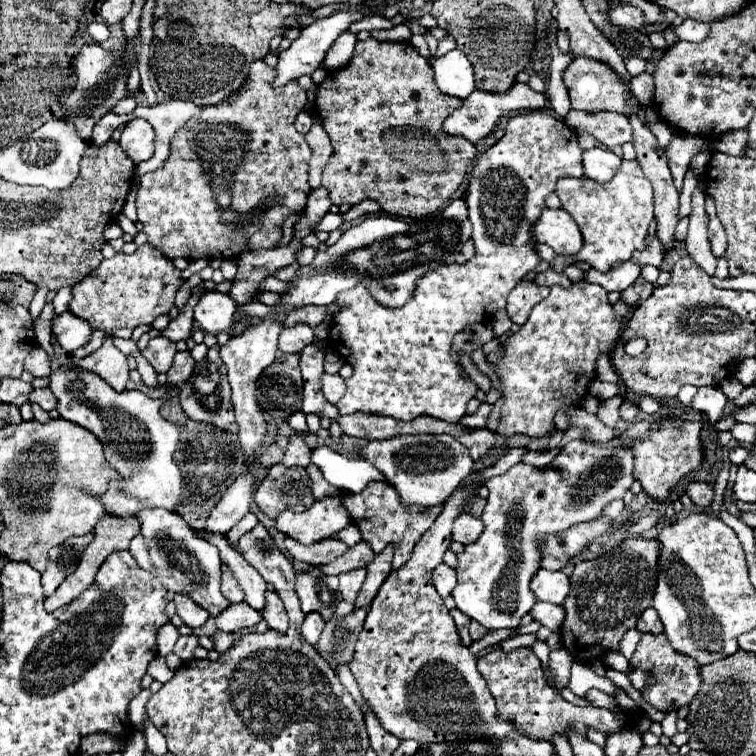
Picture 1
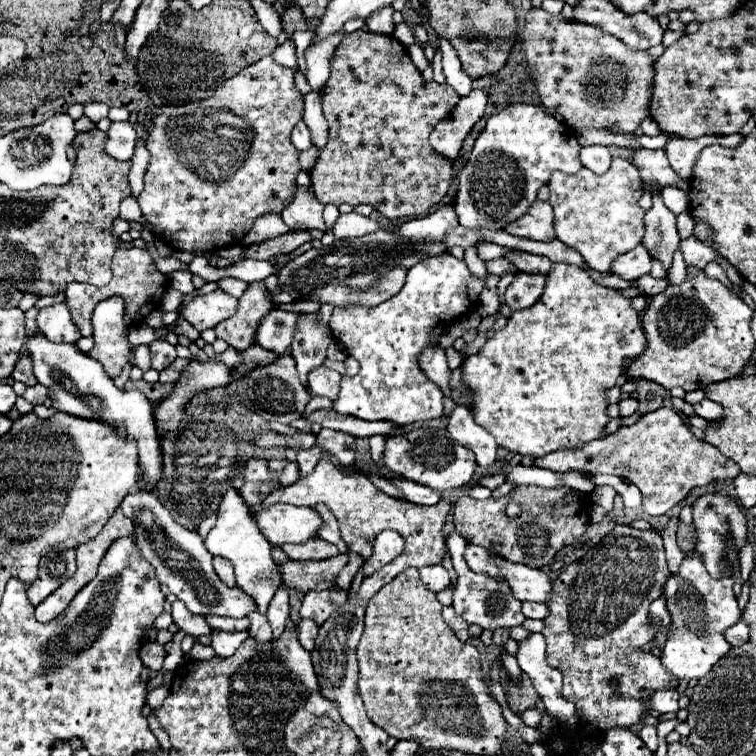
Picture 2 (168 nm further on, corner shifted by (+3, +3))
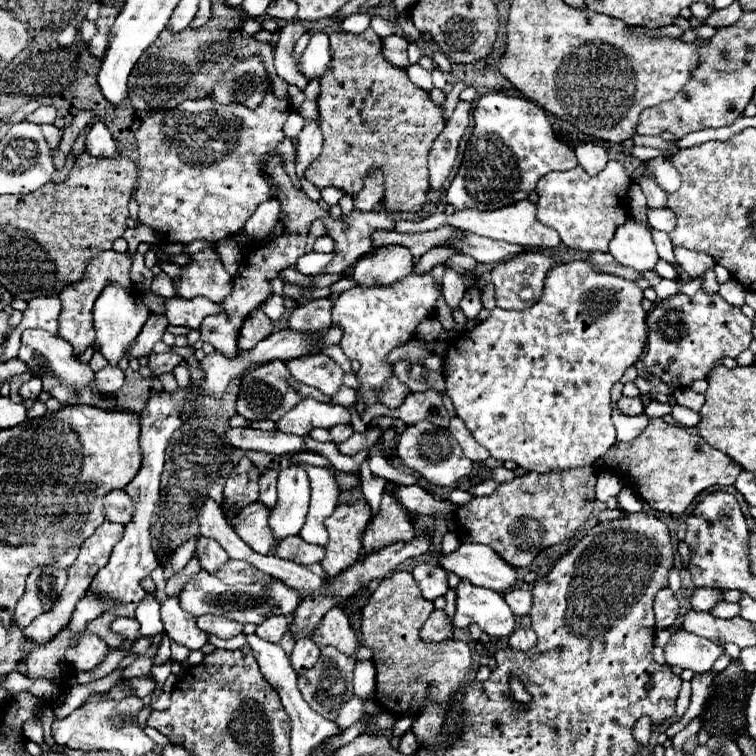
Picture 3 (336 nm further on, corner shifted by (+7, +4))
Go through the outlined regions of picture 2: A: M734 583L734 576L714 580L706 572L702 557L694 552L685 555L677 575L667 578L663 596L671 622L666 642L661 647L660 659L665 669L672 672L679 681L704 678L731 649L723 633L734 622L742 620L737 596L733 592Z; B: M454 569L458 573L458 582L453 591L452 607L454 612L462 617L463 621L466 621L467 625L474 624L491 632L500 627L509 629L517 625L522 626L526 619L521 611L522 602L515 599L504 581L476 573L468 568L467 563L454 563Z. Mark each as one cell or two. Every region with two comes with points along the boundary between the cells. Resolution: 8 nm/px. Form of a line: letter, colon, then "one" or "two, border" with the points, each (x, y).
A: one
B: one

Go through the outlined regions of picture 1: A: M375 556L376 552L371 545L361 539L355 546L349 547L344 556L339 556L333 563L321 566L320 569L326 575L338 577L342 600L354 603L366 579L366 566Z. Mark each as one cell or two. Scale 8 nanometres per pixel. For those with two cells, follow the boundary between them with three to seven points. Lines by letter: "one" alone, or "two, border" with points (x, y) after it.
A: two, border (365, 568), (358, 567), (342, 572), (338, 576)

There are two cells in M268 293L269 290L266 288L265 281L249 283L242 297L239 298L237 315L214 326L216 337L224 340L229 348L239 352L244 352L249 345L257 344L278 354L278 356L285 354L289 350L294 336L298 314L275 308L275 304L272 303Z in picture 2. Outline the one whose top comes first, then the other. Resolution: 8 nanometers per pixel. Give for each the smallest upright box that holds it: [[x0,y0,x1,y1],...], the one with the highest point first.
[[214,281,275,352],[255,308,298,356]]

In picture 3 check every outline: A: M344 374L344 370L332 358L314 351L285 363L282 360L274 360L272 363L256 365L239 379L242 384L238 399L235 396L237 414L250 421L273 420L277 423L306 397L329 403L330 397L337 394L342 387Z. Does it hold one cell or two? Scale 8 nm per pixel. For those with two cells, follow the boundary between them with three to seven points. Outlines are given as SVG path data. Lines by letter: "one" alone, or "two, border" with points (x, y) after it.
A: two, border (285, 363), (289, 373), (297, 381), (311, 387), (316, 387), (329, 397)

